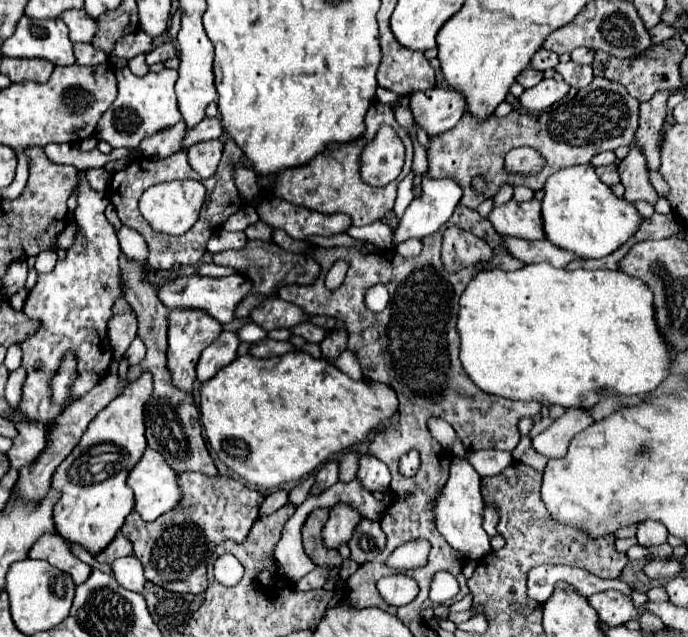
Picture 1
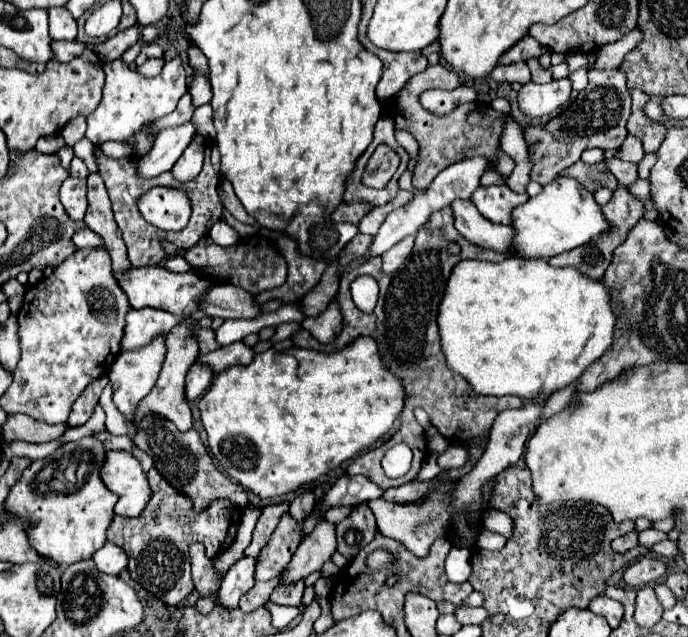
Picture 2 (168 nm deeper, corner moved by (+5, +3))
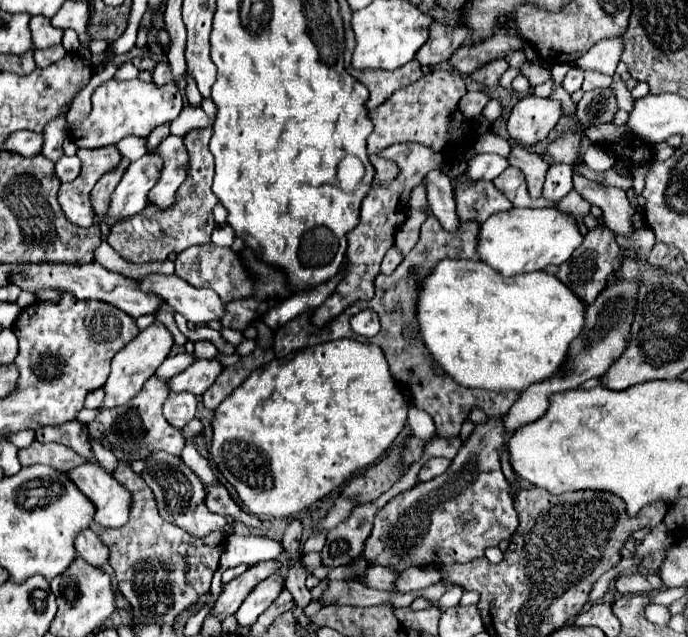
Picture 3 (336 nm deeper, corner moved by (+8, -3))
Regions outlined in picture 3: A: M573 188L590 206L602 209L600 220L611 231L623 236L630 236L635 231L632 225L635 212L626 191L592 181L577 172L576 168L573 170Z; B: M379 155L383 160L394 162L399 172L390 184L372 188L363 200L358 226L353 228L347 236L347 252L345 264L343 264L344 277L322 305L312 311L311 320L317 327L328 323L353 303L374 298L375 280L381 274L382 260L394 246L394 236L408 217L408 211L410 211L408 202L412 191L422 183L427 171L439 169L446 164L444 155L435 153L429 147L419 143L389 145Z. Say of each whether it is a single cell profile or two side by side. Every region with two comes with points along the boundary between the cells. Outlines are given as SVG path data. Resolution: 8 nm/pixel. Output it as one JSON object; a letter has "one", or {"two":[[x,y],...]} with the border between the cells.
{"A":"one","B":"one"}

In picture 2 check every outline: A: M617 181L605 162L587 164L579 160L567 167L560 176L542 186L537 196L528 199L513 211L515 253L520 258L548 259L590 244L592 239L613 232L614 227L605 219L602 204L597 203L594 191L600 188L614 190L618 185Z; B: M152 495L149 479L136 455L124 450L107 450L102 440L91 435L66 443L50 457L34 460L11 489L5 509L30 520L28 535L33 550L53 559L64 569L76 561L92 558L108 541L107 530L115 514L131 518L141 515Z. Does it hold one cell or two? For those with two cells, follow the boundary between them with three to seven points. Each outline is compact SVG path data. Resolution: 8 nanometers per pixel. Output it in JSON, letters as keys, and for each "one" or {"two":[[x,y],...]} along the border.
{"A":{"two":[[560,176],[573,176],[593,192]]},"B":{"two":[[107,450],[100,473],[102,481],[118,496],[113,509],[115,513]]}}

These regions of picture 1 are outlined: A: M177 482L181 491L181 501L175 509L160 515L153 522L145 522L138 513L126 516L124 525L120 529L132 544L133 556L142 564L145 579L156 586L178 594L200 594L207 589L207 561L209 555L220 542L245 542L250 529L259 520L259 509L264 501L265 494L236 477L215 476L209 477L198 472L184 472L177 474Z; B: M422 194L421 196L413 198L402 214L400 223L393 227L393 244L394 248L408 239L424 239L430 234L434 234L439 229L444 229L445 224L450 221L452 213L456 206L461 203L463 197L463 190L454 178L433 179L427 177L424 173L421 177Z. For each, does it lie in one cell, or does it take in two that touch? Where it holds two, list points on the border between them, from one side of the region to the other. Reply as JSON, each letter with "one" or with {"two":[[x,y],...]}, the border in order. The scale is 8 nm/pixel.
{"A":"one","B":"one"}

